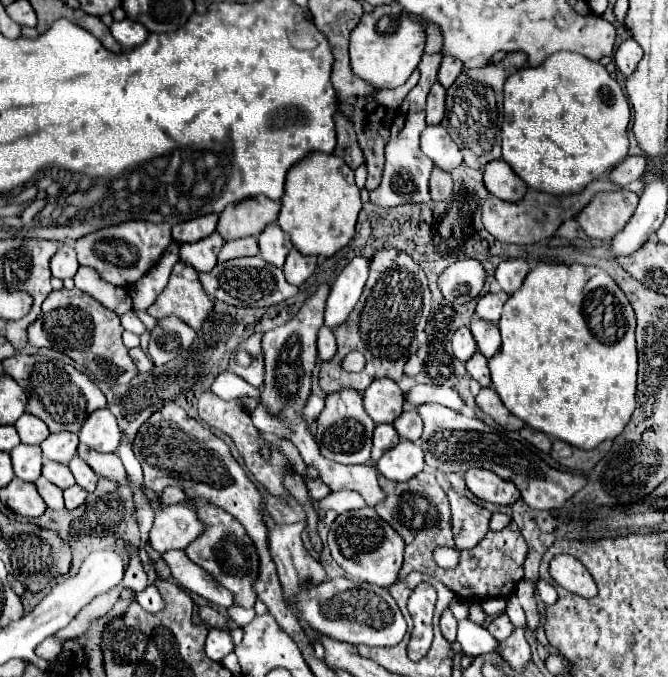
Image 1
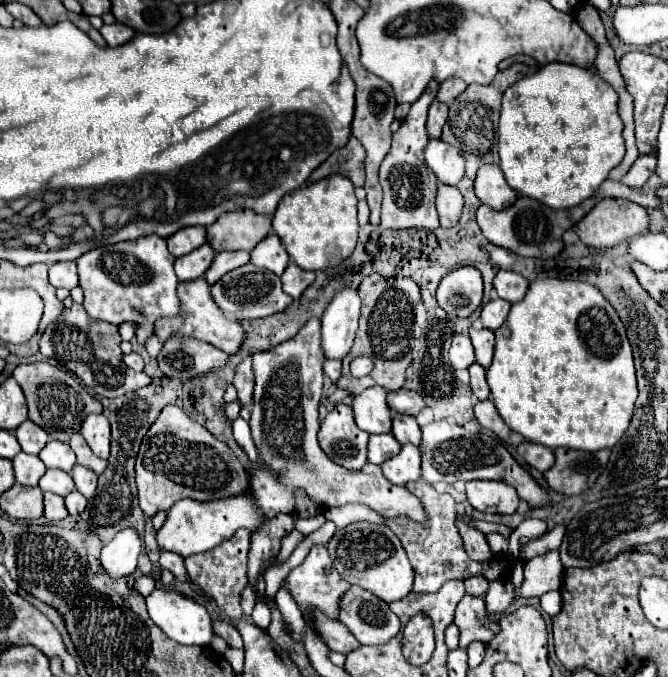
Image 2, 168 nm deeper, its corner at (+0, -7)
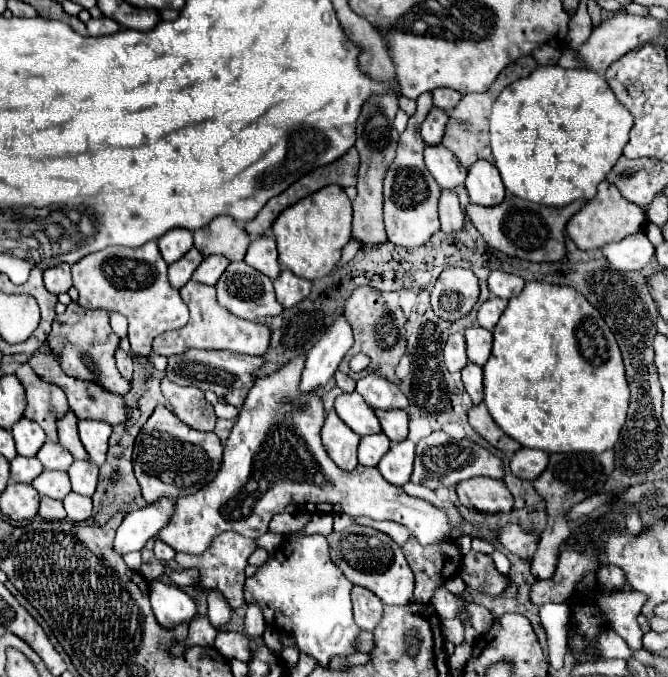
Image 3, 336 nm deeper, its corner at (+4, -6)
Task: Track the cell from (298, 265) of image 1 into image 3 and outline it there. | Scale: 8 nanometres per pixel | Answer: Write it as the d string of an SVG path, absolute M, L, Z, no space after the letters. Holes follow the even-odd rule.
M283 270L281 276L273 282L275 284L275 292L277 292L277 300L281 302L283 308L291 308L297 302L305 300L311 292L311 282L305 278L297 278L293 272Z

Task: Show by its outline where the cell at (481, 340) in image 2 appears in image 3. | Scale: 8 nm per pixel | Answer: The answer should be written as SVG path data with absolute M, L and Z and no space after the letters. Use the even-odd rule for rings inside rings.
M473 326L465 330L465 340L467 340L467 358L469 362L483 366L487 358L491 356L491 342L493 334L481 326Z

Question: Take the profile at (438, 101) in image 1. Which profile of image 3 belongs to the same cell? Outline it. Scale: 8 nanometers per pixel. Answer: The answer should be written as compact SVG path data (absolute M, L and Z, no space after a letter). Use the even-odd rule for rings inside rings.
M433 108L433 110L427 114L427 118L425 118L423 126L421 126L421 136L423 136L423 140L425 140L427 146L437 146L437 144L441 144L441 138L443 138L443 134L445 134L447 118L449 118L447 112L445 112L445 110L439 110L439 108Z

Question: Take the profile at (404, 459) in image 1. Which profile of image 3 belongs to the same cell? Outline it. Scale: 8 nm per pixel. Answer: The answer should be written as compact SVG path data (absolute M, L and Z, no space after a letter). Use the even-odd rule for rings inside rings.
M403 440L391 444L389 452L381 458L377 468L387 482L395 486L403 486L411 478L413 460L415 460L415 444L411 440Z

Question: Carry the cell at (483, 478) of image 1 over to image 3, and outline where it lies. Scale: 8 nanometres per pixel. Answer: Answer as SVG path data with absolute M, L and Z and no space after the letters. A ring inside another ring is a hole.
M471 478L457 484L459 502L471 510L483 514L509 512L513 508L513 496L503 480Z

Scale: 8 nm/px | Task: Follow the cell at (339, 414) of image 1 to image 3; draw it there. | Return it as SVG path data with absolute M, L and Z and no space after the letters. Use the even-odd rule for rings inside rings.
M333 412L327 414L321 436L323 436L323 446L329 454L329 458L341 470L347 470L347 472L355 470L359 436L349 426L345 426L345 422L337 414L333 414Z

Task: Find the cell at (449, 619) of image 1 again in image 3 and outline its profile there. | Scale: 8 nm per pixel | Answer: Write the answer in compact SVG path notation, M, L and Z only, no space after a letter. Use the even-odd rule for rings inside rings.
M449 620L449 622L443 622L443 634L447 636L447 640L451 640L453 644L463 644L465 642L465 630L463 630L463 624L459 620Z

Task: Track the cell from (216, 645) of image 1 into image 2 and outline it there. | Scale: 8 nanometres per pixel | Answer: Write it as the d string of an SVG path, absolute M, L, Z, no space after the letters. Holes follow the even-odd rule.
M157 587L149 597L147 597L147 607L149 607L149 617L153 619L153 623L163 629L171 639L175 639L177 643L183 645L199 645L199 647L209 647L213 643L213 627L211 627L211 617L207 613L207 609L199 603L195 603L189 597L183 597L175 591L165 591L161 587Z

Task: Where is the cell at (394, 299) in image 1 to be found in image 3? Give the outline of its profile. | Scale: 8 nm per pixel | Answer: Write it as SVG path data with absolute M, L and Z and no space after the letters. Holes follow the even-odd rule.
M361 286L353 292L353 296L345 304L345 318L353 330L353 348L345 354L343 362L339 364L339 370L345 372L351 378L359 378L359 374L353 374L349 370L349 360L363 352L371 358L371 364L367 366L367 372L375 372L391 382L395 382L395 366L399 364L401 356L405 354L405 334L403 334L403 324L405 316L399 306L399 294L397 292L379 292L369 286Z

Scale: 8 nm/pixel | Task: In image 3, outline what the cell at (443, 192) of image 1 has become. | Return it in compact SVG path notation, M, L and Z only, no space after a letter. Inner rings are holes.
M443 190L439 198L439 220L441 220L441 230L445 234L455 234L463 230L465 226L465 214L459 206L459 198L455 192Z

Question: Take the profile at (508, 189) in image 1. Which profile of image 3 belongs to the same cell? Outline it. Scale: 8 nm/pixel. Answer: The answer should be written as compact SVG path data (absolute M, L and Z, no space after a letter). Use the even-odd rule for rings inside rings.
M477 160L469 168L465 188L471 202L481 206L497 206L505 198L505 186L499 178L499 170L487 160Z

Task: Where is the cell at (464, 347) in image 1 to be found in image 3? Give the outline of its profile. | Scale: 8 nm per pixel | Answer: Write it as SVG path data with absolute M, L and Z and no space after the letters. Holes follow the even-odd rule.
M451 334L445 348L445 366L449 372L459 372L467 364L467 354L465 354L465 338L463 334Z

